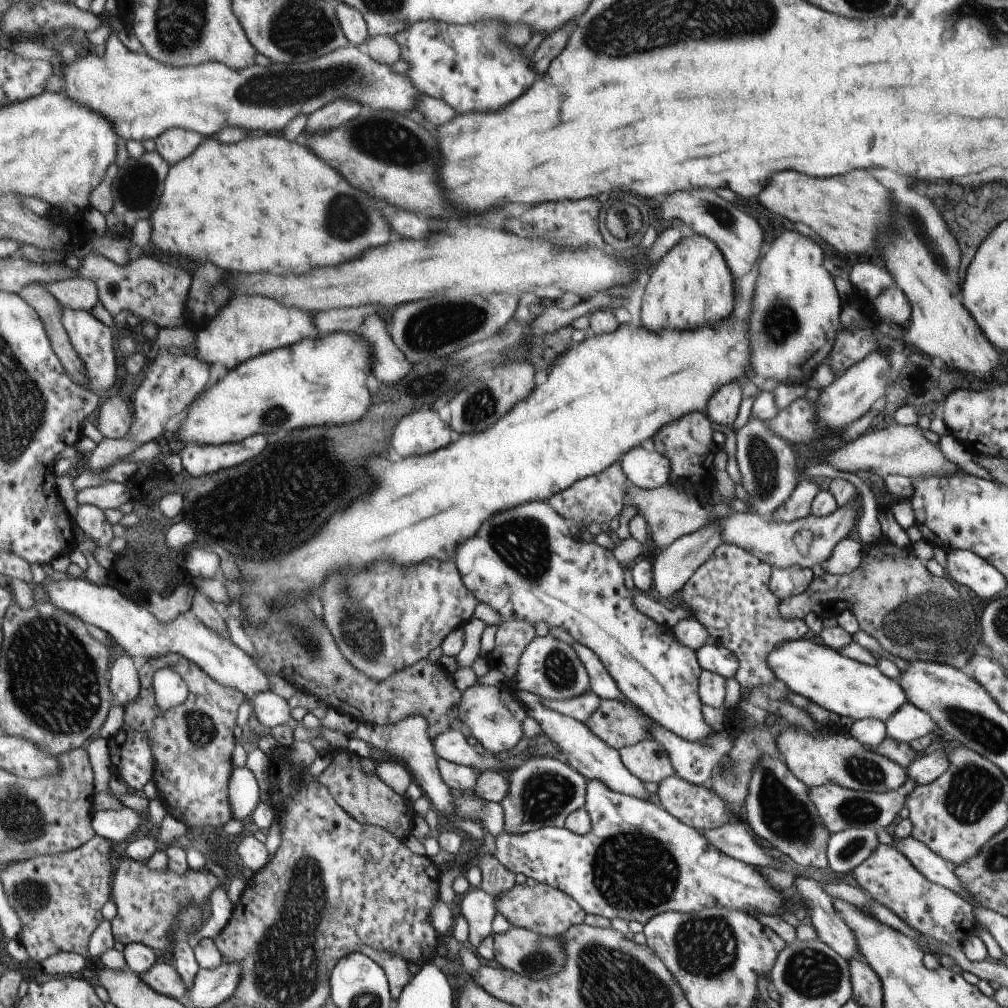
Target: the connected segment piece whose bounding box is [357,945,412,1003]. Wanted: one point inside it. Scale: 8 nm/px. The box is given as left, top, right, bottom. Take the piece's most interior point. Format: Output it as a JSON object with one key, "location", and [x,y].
{"location":[397,975]}

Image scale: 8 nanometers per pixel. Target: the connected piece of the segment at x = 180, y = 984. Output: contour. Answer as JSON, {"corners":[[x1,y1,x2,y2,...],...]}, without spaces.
{"corners":[[163,961,155,963,141,978,157,992,181,1000,188,992,188,986,176,969,175,964]]}

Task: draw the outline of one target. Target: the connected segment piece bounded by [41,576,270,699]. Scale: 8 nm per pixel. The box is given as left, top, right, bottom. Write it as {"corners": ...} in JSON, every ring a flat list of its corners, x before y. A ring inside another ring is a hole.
{"corners":[[69,576,68,579,53,583,43,580,41,585,47,590,48,602,73,613,87,624,101,626,103,630,113,634,115,641,121,644,125,654,130,657,152,659,169,653,179,653,205,669,217,684,239,691,246,699,270,691,268,674,231,640,221,639,213,630,209,630,208,626,194,616,189,607,179,613,177,620,163,626,157,618,153,618,153,614,147,608,137,608,137,604,133,604,127,596,107,583,105,586,93,585,85,578]]}

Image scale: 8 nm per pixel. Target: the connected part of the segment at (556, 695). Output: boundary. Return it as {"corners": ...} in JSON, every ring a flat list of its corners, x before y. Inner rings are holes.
{"corners":[[548,634,544,637,535,636,527,644,520,654,516,673,510,684,519,691,536,694,545,701,569,700,590,690,587,673,571,645]]}

